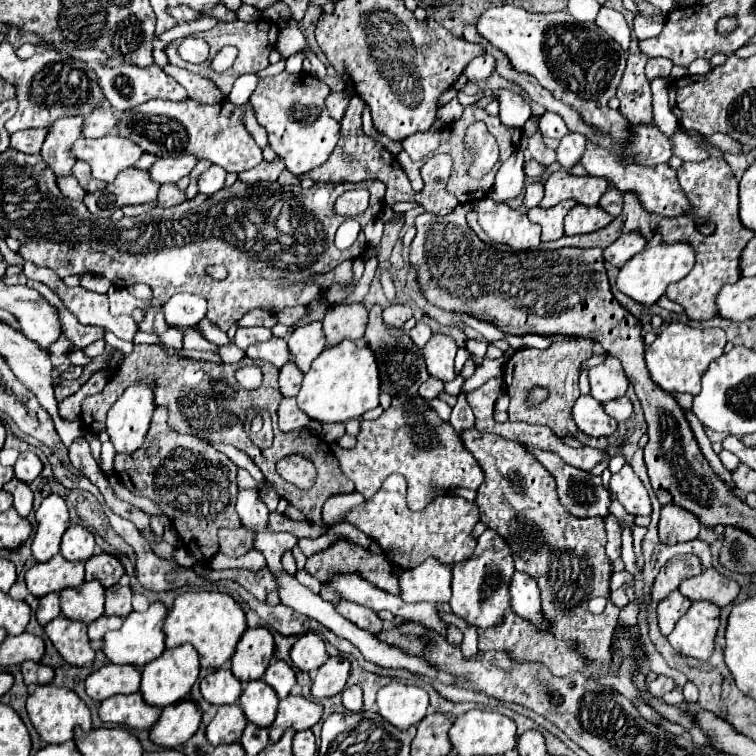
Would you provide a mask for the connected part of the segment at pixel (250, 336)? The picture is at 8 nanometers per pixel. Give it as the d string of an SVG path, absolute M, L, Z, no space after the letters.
M238 327L234 343L240 349L248 349L252 343L268 341L272 337L272 331L268 327Z

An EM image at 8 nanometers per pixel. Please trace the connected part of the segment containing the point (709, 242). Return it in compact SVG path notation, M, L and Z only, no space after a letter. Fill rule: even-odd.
M706 159L700 163L684 163L678 169L678 181L688 197L688 203L696 211L694 215L668 217L660 219L656 231L662 233L662 239L682 239L692 243L696 251L694 269L678 283L670 285L666 295L668 299L680 303L690 319L710 319L718 313L716 297L720 289L728 283L736 283L740 279L740 257L748 241L754 237L738 217L738 181L728 167L728 163L720 163L720 159ZM698 217L708 217L716 223L712 235L702 235L696 227Z

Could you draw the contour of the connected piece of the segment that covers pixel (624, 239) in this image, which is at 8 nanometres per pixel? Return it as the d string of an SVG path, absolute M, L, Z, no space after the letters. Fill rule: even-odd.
M630 231L620 235L606 251L604 251L604 259L608 263L612 263L614 267L622 267L630 257L634 257L636 253L640 253L646 247L646 239L642 233L638 231Z

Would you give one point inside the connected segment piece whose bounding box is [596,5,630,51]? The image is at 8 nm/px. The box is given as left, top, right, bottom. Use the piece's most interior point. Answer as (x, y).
(612, 22)

